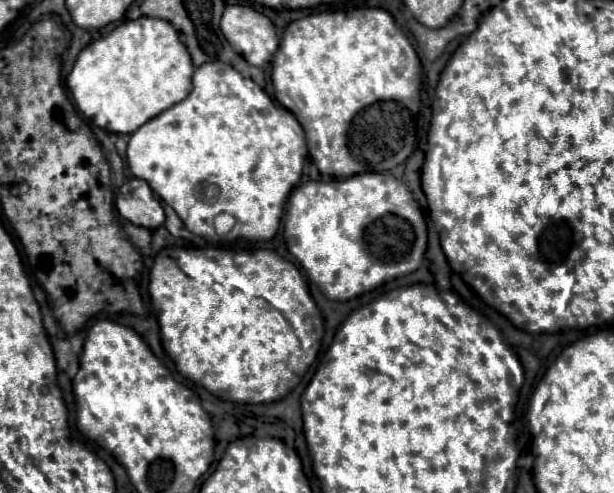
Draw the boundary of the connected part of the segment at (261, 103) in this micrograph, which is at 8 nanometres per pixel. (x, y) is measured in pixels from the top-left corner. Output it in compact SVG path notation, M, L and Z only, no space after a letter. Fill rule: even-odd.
M205 62L205 66L195 68L191 94L135 130L127 146L131 174L147 180L153 192L177 212L189 232L211 242L235 238L271 240L281 226L285 202L300 182L307 156L305 134L297 118L287 108L277 106L251 78L243 78L233 66L223 62ZM221 212L233 214L237 220L225 236L217 236L213 226L213 218Z

